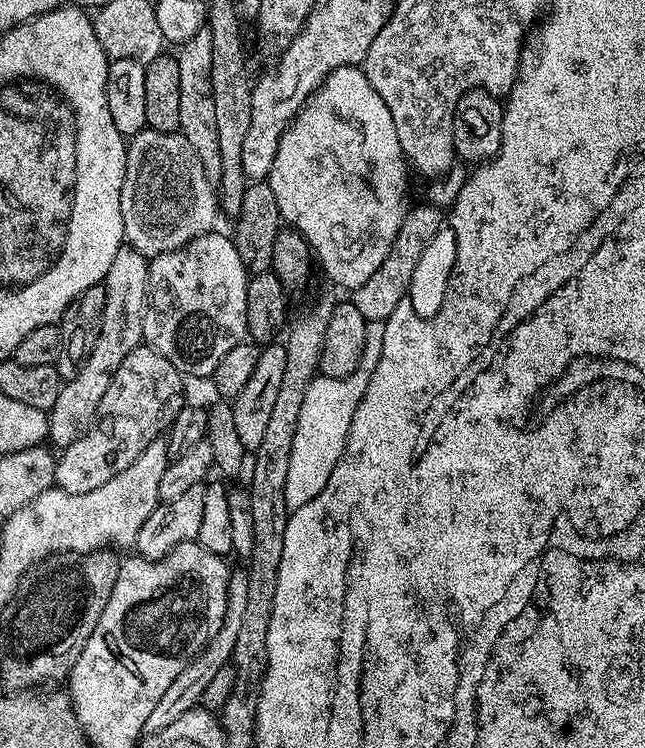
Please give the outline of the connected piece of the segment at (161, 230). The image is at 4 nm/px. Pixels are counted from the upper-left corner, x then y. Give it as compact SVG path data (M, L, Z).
M145 128L127 141L126 174L123 175L120 209L127 247L149 258L182 248L194 238L213 231L218 217L215 187L206 178L202 164L186 138L179 132L160 132Z

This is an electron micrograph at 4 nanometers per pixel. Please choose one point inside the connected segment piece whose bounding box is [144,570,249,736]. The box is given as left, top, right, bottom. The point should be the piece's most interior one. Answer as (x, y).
(184, 693)

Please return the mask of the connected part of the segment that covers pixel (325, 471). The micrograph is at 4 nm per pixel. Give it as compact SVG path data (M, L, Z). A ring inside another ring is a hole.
M366 350L360 364L349 376L330 378L317 375L310 382L306 396L302 398L290 450L289 469L286 470L286 506L290 510L306 506L306 502L318 498L318 494L322 494L322 486L330 482L330 474L344 449L354 410L358 410L358 402L362 400L366 394L366 386L370 384L376 357L375 351Z

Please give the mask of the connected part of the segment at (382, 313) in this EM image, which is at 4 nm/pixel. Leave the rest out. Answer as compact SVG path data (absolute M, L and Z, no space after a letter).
M413 203L409 207L406 218L402 218L402 226L398 226L398 238L394 238L394 246L390 246L390 254L386 254L386 262L382 262L382 266L378 266L378 270L362 282L362 286L351 289L350 303L356 307L358 314L362 314L367 321L385 321L390 314L394 314L399 304L405 303L418 258L445 224L445 213L443 216L432 204Z

